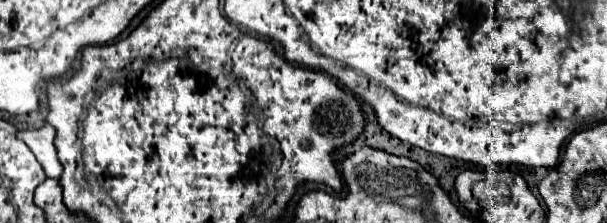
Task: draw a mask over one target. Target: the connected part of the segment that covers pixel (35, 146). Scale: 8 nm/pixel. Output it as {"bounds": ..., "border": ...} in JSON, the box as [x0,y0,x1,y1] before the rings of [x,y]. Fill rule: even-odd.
{"bounds":[17,124,63,178],"border":[[[45,124],[39,130],[19,132],[17,136],[31,148],[31,152],[35,154],[35,158],[39,160],[39,164],[43,166],[43,170],[49,178],[59,178],[61,176],[63,166],[59,162],[57,148],[55,148],[55,130],[49,124]]]}

